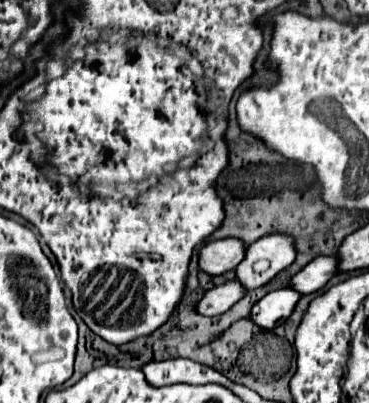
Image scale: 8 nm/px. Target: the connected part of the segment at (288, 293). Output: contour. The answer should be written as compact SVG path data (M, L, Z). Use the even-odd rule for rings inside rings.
M279 288L275 292L269 292L263 300L255 304L255 310L251 310L251 320L257 322L257 326L265 330L273 330L275 326L283 324L291 312L295 310L297 302L303 294L299 294L295 288Z

